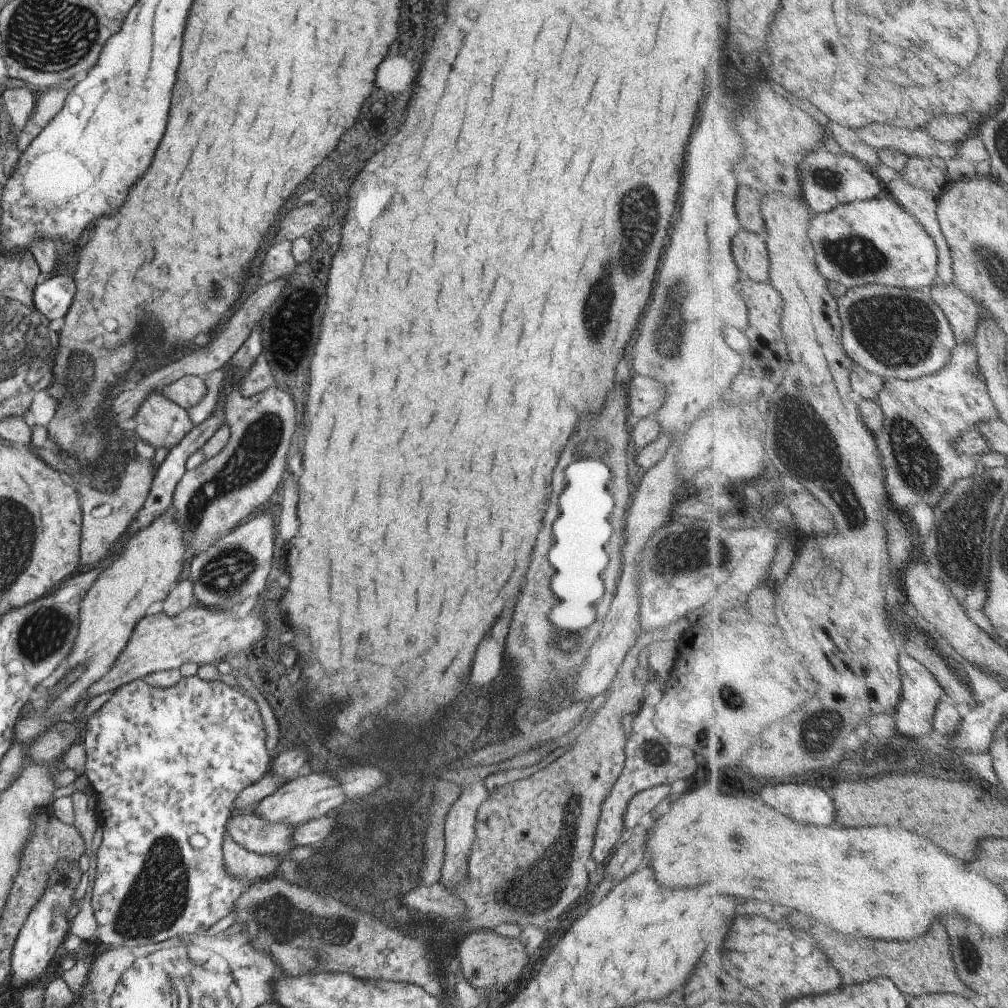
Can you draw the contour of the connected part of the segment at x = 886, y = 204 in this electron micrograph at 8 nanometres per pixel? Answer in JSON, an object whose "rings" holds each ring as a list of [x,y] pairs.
{"rings":[[[890,194],[873,200],[841,204],[830,212],[819,213],[812,220],[808,234],[816,251],[819,272],[829,281],[838,282],[847,289],[883,284],[909,290],[925,290],[937,282],[939,250],[933,236]]]}

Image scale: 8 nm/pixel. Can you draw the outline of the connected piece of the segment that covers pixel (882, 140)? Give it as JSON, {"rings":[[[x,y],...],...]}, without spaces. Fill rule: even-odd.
{"rings":[[[871,122],[871,125],[867,125],[861,128],[851,128],[851,131],[858,137],[858,140],[862,144],[874,149],[876,152],[883,149],[892,149],[905,154],[907,157],[921,156],[930,158],[934,155],[934,158],[938,156],[943,160],[950,160],[957,155],[961,155],[961,148],[959,144],[950,144],[949,142],[936,141],[933,136],[927,131],[927,129],[907,129],[890,125],[887,123]]]}

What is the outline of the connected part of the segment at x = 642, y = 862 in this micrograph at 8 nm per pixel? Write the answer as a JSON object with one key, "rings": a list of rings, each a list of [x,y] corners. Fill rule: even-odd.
{"rings":[[[641,824],[621,831],[615,846],[612,846],[611,860],[605,866],[606,877],[609,881],[619,882],[621,878],[647,866],[649,856],[645,856],[643,838],[645,838],[645,828]]]}

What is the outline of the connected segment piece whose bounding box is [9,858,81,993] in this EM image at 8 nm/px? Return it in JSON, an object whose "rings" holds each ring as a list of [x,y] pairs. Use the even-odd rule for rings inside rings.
{"rings":[[[61,858],[57,860],[57,864],[53,864],[49,868],[49,874],[45,880],[45,890],[39,896],[39,900],[35,902],[35,906],[27,912],[11,950],[11,978],[9,980],[11,980],[10,988],[14,993],[31,982],[37,982],[47,972],[55,950],[68,934],[69,923],[67,923],[65,915],[72,908],[72,897],[80,877],[81,872],[77,864],[71,864]]]}

